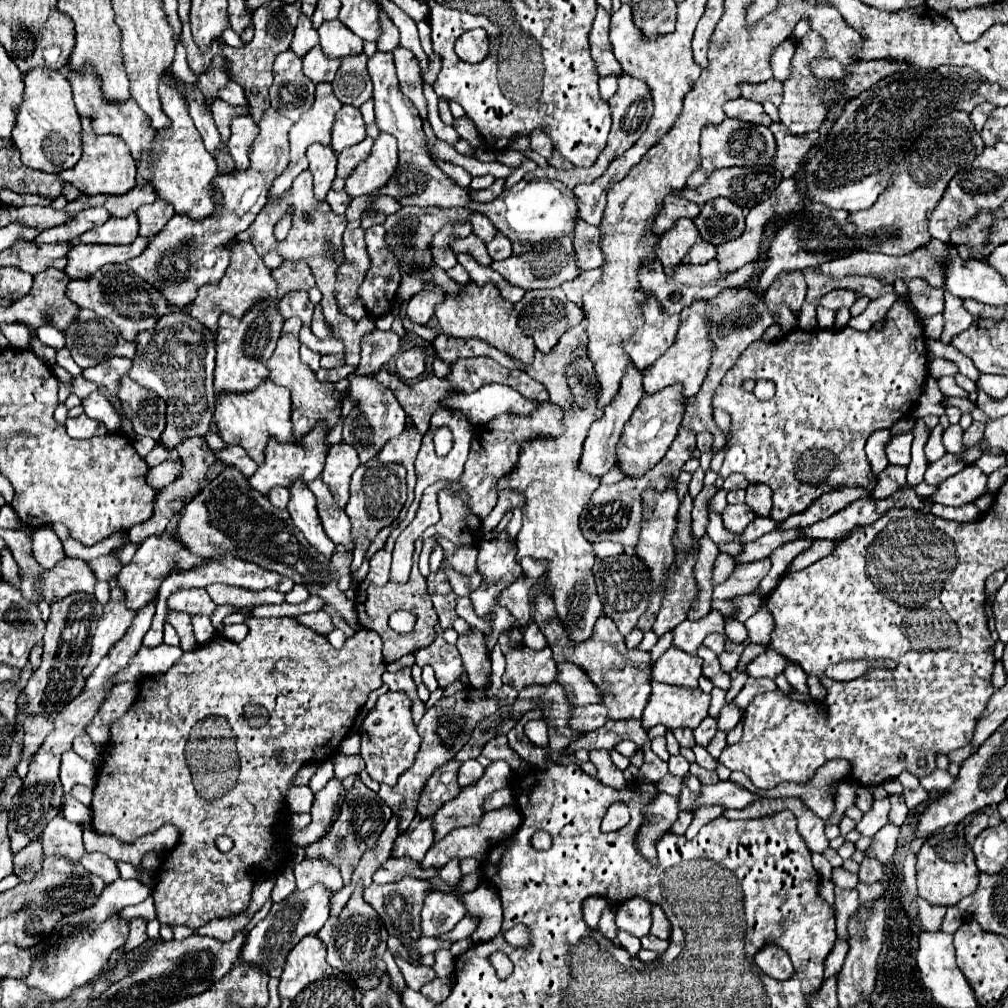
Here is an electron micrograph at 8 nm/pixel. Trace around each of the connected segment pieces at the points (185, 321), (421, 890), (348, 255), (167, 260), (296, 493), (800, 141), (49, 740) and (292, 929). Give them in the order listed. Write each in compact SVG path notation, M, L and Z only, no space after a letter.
M168 313L158 321L158 325L154 325L154 329L138 333L136 349L138 353L128 375L146 389L156 391L168 405L162 445L172 449L182 439L204 435L214 413L214 333L210 333L210 329L206 329L200 321L194 321L188 313Z
M404 877L396 883L390 883L390 885L372 883L370 887L364 889L364 899L376 909L376 913L380 915L380 919L386 925L386 931L402 941L402 945L410 953L412 965L416 965L416 967L418 967L418 957L422 957L422 955L412 949L412 943L422 937L422 933L420 933L420 909L422 909L424 897L430 891L434 891L434 883L430 879L416 879L416 877Z
M360 227L352 231L346 229L342 237L344 237L342 263L338 265L338 281L336 281L334 295L340 313L352 317L354 321L360 321L362 317L366 317L366 309L362 307L356 289L370 267L370 257L364 243L364 231Z
M270 107L258 123L260 133L254 145L250 145L250 167L246 171L234 171L230 175L218 175L214 179L214 187L222 191L222 201L218 201L218 213L212 213L202 221L174 215L166 223L166 227L152 237L146 251L140 257L128 261L128 265L146 283L150 283L166 297L166 303L172 305L172 311L184 311L194 301L198 287L206 283L218 283L226 273L236 235L250 227L254 217L266 205L266 195L274 177L278 177L288 165L290 125L294 123Z
M294 481L290 489L290 501L288 501L288 513L294 521L294 525L304 533L310 545L314 545L322 555L330 557L334 553L334 543L326 537L322 523L318 521L318 511L314 505L314 493L310 493L308 485L304 481Z
M772 123L770 131L774 133L776 139L776 153L774 153L774 167L782 173L782 177L792 177L800 165L804 155L810 151L814 145L810 139L804 139L800 135L792 135L786 127L780 123Z
M150 601L150 605L146 605L146 609L138 609L136 611L130 629L124 633L124 637L116 645L110 647L108 655L100 661L100 665L94 669L92 677L86 681L84 691L70 705L66 705L66 709L62 709L56 715L54 731L46 737L46 741L40 745L40 749L32 757L28 775L24 777L24 783L22 783L22 787L18 791L18 797L12 799L12 811L10 811L10 851L12 853L18 853L22 847L26 847L32 841L32 837L40 837L42 829L46 827L46 823L50 819L54 819L54 815L58 815L62 811L62 785L60 785L60 779L58 779L60 755L64 751L72 749L74 737L86 733L86 725L90 723L90 719L96 715L100 703L110 693L110 687L106 687L106 683L110 681L110 677L116 671L124 669L126 663L132 659L132 655L140 649L142 637L150 629L154 613L156 613L156 601Z
M316 883L306 891L294 891L290 897L286 897L286 901L272 903L270 913L248 933L240 961L262 965L262 969L266 971L274 967L284 967L286 957L292 951L292 947L296 947L296 943L302 937L310 933L318 933L318 929L322 929L322 925L326 923L326 919L330 917L332 895L334 893L328 891L322 883Z

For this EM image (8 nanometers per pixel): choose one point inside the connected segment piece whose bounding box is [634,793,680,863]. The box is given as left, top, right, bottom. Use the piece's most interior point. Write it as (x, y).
(659, 817)

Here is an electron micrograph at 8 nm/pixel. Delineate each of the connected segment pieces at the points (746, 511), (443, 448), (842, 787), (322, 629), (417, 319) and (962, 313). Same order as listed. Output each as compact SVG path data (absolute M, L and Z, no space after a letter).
M742 503L742 505L726 505L726 509L722 511L722 519L724 519L724 527L730 533L738 535L748 527L748 523L756 519L756 515L746 503Z
M446 427L438 429L432 439L434 439L434 445L436 445L436 453L438 455L446 455L452 449L452 433Z
M844 781L838 785L838 793L836 793L836 801L834 801L834 813L826 819L828 825L840 825L846 809L852 807L856 801L856 789L858 787L860 785L854 781Z
M318 611L318 613L306 613L306 615L300 615L296 617L304 627L310 627L312 631L316 633L322 633L322 635L328 635L330 631L334 631L334 623L332 623L332 617L326 613L326 611Z
M426 281L426 285L408 301L406 315L418 325L426 325L428 319L434 315L434 305L440 303L442 299L444 299L442 287L434 285L432 281Z
M944 293L944 331L940 335L940 341L948 345L958 333L962 333L966 327L972 325L974 317L964 309L962 299L954 297L952 293Z

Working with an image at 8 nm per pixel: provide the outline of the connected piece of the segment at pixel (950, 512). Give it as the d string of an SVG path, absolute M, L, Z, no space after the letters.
M936 503L932 507L932 513L936 517L942 517L942 519L948 519L948 521L958 521L958 523L970 523L970 521L976 521L982 511L976 507L976 505L962 505L962 507L948 507L948 505L940 505Z

